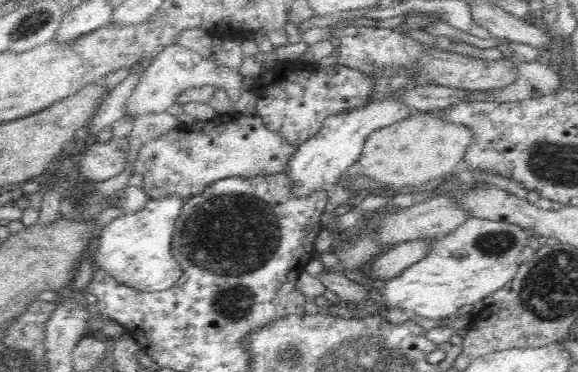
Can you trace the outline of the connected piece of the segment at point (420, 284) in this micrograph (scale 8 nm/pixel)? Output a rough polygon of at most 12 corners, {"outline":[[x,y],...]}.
{"outline":[[472,217],[373,302],[430,319],[480,307],[534,233]]}

